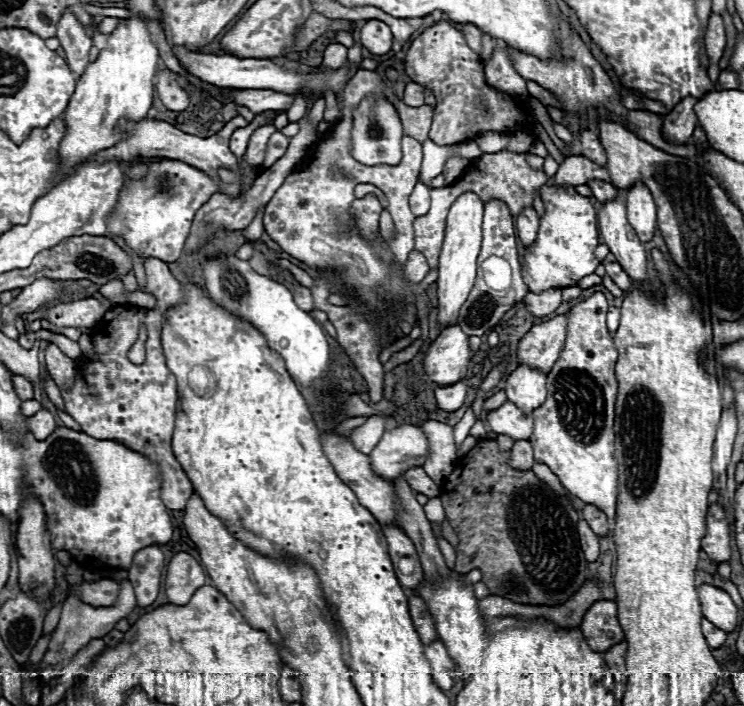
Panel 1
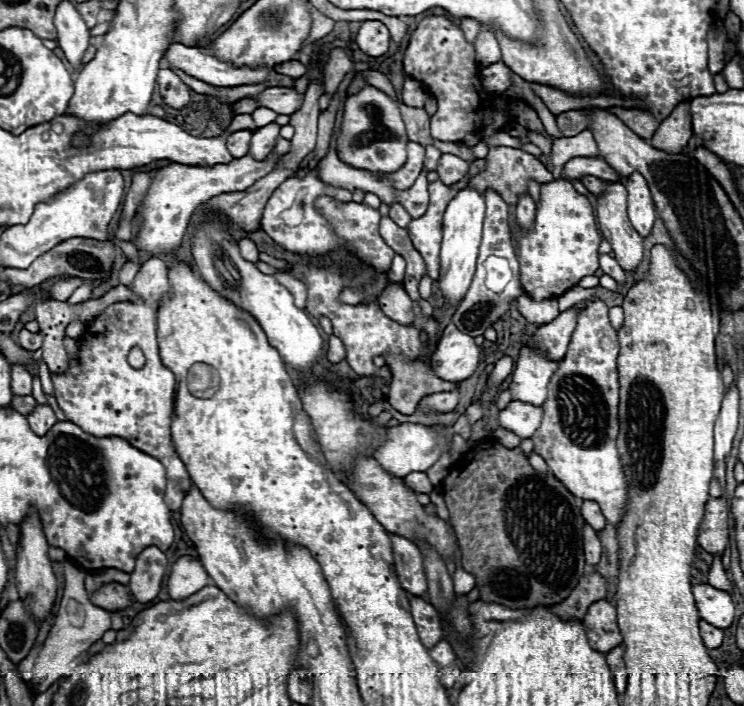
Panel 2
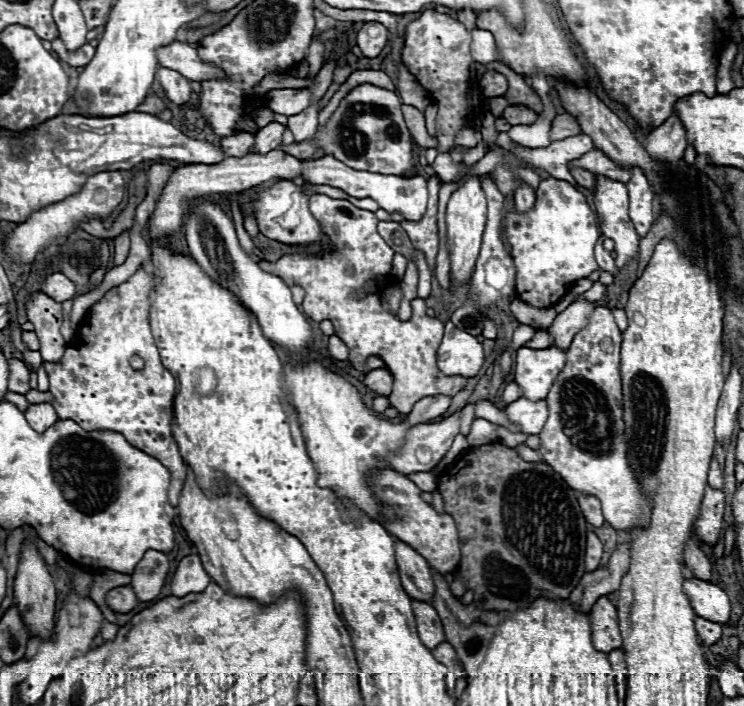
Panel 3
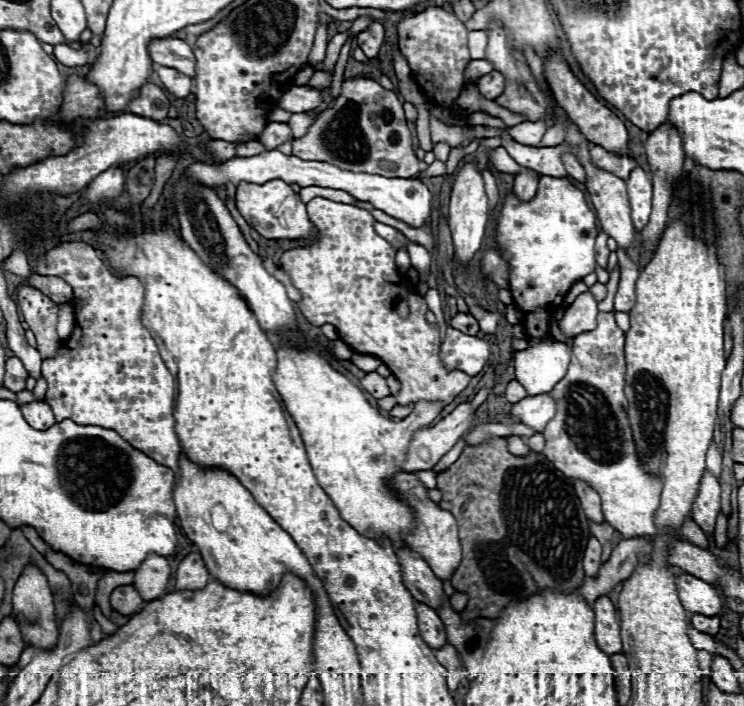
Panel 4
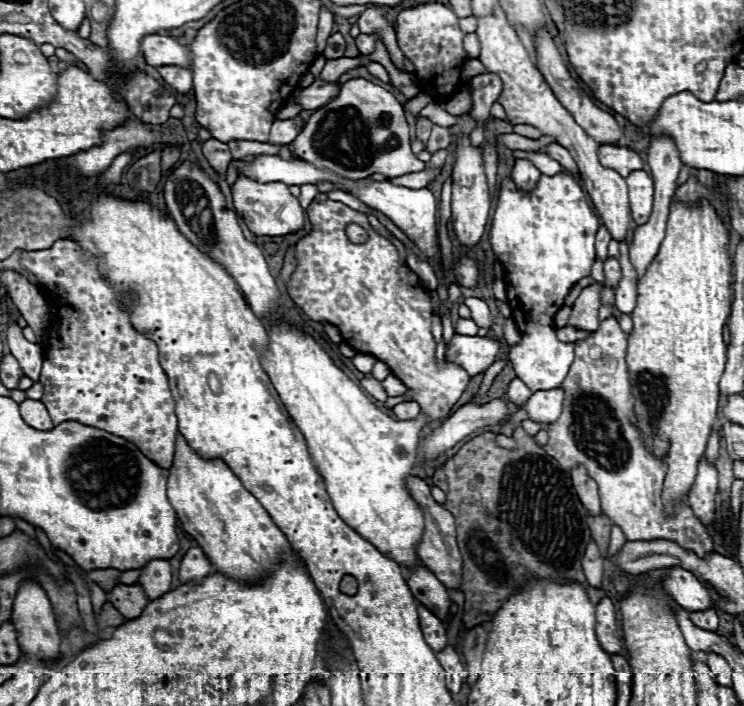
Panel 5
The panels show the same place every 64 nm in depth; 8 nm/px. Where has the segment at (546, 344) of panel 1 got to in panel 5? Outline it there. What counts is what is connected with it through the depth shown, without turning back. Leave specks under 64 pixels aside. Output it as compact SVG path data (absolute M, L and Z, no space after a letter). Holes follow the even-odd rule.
M594 282L580 292L580 296L576 298L576 302L572 306L572 316L568 320L568 326L576 326L582 330L590 330L590 332L594 332L598 328L598 310L602 306L602 302L600 302L602 286L604 284Z

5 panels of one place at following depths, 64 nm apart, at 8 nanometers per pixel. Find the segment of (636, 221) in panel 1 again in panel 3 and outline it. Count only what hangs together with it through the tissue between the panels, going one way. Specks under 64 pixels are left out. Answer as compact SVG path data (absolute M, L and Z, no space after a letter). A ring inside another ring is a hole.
M634 168L632 178L626 184L626 188L630 192L630 218L636 226L636 232L640 236L644 236L650 230L652 220L654 220L654 214L652 214L652 198L654 198L652 186L650 186L648 178L644 176L644 172L640 168Z

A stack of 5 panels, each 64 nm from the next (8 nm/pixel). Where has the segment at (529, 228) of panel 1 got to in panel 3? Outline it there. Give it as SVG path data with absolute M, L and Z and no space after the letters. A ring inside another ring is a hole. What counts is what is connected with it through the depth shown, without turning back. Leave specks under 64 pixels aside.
M520 184L518 188L516 188L516 192L514 192L514 204L516 204L516 208L522 212L522 210L530 210L530 206L534 206L534 198L536 194L534 194L534 188L530 188L528 184Z

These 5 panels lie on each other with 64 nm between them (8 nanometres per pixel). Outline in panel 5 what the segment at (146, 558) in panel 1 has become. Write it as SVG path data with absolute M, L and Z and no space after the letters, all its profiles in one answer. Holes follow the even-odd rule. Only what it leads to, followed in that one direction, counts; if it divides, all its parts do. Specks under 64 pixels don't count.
M150 560L144 566L138 582L142 582L142 588L146 590L146 596L150 600L160 598L162 594L166 594L170 590L170 584L172 584L170 562L168 560Z

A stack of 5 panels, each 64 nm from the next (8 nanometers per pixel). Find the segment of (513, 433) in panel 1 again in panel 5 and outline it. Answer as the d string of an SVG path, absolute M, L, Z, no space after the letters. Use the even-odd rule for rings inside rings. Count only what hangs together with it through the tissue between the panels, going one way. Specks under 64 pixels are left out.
M554 388L554 390L538 390L534 392L526 404L520 408L528 410L528 418L536 422L554 422L562 414L562 404L564 404L564 390Z

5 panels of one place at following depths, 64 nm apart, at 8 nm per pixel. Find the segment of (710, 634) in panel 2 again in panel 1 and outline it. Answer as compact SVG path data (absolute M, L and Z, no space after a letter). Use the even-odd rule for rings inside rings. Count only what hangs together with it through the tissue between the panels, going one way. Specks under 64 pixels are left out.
M702 620L702 634L704 634L704 638L706 638L710 648L720 648L724 644L724 640L726 640L726 632L716 628L708 620Z

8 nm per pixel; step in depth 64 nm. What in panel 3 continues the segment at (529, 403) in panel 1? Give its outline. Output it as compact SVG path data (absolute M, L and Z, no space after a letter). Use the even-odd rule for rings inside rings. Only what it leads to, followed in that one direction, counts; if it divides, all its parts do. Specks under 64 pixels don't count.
M556 346L544 350L518 350L514 382L520 386L524 398L542 400L546 398L550 386L560 376L564 366L566 350Z

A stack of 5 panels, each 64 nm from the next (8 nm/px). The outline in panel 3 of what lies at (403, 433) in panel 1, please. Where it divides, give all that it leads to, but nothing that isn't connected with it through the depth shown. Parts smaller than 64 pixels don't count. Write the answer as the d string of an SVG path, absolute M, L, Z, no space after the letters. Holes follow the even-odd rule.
M462 410L436 424L422 424L408 430L406 444L398 454L388 458L392 470L400 474L430 472L450 450L454 436L460 434L460 412Z

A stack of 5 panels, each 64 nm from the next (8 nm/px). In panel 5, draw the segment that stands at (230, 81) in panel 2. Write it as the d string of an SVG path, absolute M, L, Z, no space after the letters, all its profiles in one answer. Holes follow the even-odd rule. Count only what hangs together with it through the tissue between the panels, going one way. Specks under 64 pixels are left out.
M148 34L140 42L140 50L142 50L146 64L150 66L190 66L190 50L186 46L180 46L172 36Z

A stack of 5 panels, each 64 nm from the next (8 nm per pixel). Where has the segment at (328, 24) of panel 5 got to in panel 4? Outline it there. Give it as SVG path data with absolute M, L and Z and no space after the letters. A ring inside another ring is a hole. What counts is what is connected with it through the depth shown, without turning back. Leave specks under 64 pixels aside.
M320 22L318 30L316 30L316 40L314 40L314 46L312 46L312 52L310 52L310 66L318 64L326 54L326 42L328 42L326 32L328 32L328 24Z

